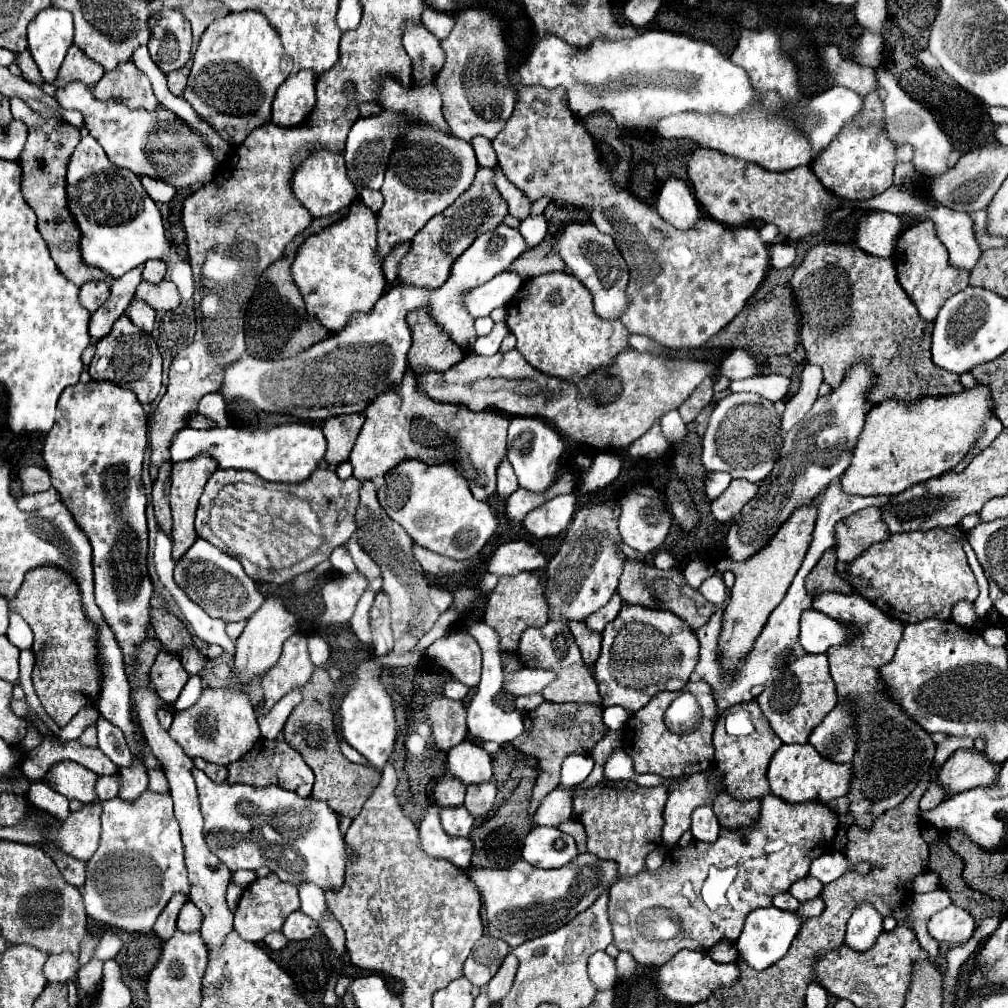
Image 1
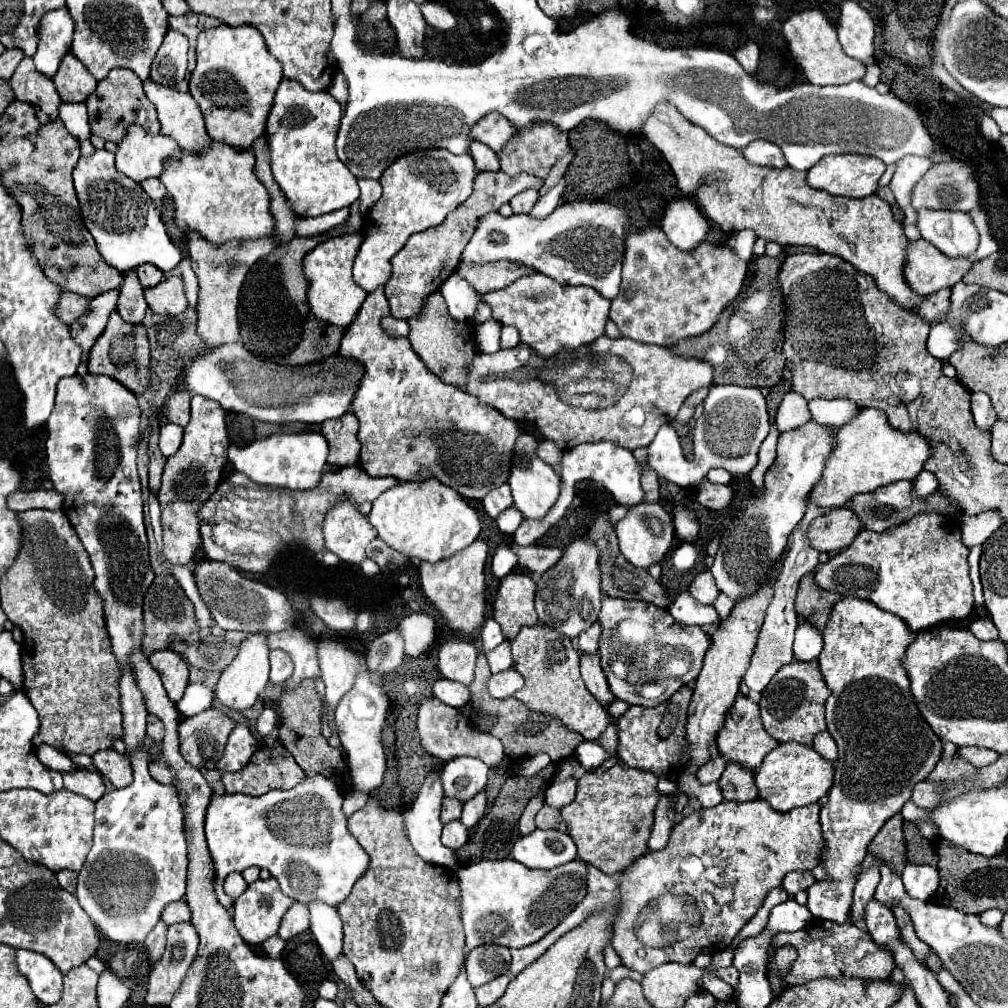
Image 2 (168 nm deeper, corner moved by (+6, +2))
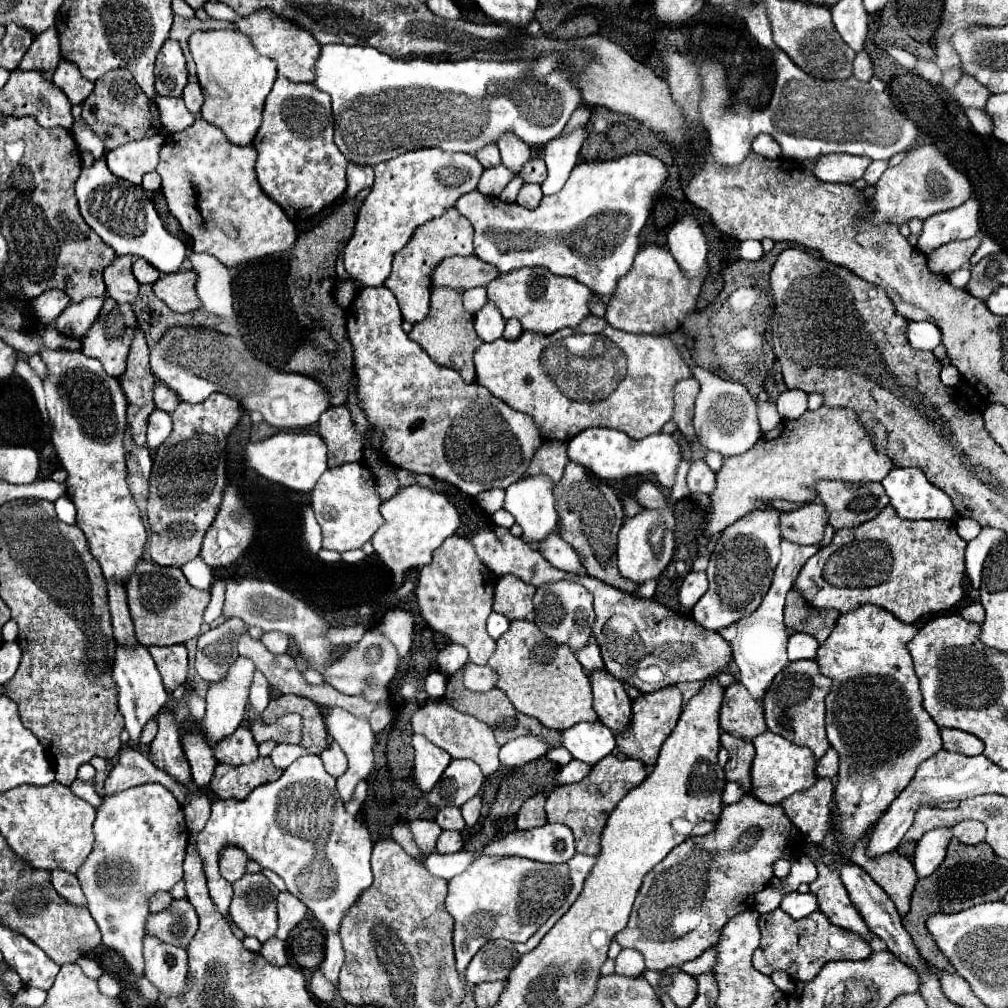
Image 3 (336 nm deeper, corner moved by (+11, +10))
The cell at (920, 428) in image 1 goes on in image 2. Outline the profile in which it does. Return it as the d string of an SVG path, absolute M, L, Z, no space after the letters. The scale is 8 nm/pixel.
M860 409L858 415L846 425L834 427L832 435L834 451L830 453L830 459L826 459L822 479L814 485L814 491L810 491L808 495L810 503L826 509L842 507L850 497L858 493L870 493L900 479L912 481L930 457L930 445L922 435L904 435L900 431L894 431L886 415L878 409Z

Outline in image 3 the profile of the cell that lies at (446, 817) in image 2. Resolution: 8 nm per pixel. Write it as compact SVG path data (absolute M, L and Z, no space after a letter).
M445 807L437 813L435 821L441 825L441 829L455 829L455 831L463 831L465 821L461 817L461 811L457 807Z

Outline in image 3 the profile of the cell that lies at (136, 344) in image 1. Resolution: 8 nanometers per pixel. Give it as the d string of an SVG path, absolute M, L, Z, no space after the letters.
M107 297L95 325L87 331L87 335L81 341L81 351L87 357L99 359L103 369L111 377L121 377L121 373L127 367L127 357L129 357L129 351L131 351L135 329L137 329L137 319L135 319L135 313L133 313L131 305L119 305L111 297Z

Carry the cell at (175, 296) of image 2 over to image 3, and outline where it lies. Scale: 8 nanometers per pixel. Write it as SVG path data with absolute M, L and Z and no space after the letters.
M177 271L169 275L161 275L153 283L153 293L161 299L169 309L177 313L189 313L201 307L195 295L195 273L193 271Z

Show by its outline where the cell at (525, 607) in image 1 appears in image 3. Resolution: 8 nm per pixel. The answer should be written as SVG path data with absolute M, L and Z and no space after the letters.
M503 575L495 585L493 611L505 615L507 619L527 619L533 611L533 595L533 585L521 581L515 575Z

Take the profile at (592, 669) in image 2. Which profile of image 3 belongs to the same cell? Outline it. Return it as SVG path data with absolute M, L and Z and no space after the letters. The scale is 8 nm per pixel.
M605 669L589 673L589 683L593 689L593 707L599 715L599 721L611 731L621 731L631 719L631 699L625 693L625 685Z

